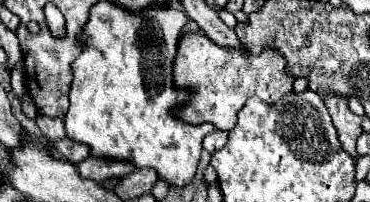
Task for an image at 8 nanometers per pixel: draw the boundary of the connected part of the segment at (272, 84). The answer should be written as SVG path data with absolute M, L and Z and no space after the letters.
M186 33L180 37L174 61L174 83L176 87L188 87L194 91L190 103L178 109L178 117L186 123L212 123L220 131L232 131L238 111L250 97L276 103L282 95L292 91L294 81L296 77L288 75L284 67L284 57L276 55L276 51L268 51L268 47L264 47L260 55L250 55L244 49L220 47L204 33Z

